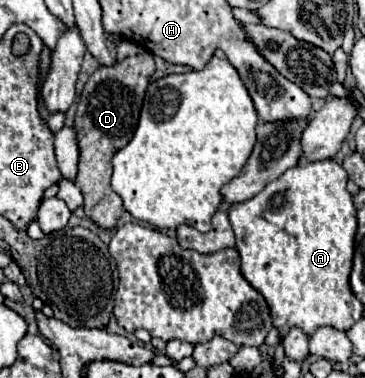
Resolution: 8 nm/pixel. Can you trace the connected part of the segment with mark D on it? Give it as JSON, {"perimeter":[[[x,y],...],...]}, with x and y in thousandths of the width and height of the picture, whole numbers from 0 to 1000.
{"perimeter":[[[411,138],[351,148],[340,164],[318,175],[274,175],[236,217],[214,296],[208,296],[208,354],[214,354],[214,392],[219,392],[219,429],[214,429],[214,471],[208,492],[230,513],[230,561],[247,571],[274,603],[312,603],[323,577],[334,571],[334,529],[301,497],[307,466],[307,413],[318,397],[340,392],[378,333],[384,286],[395,265],[395,243],[411,222],[416,196],[427,190],[422,148]]]}

